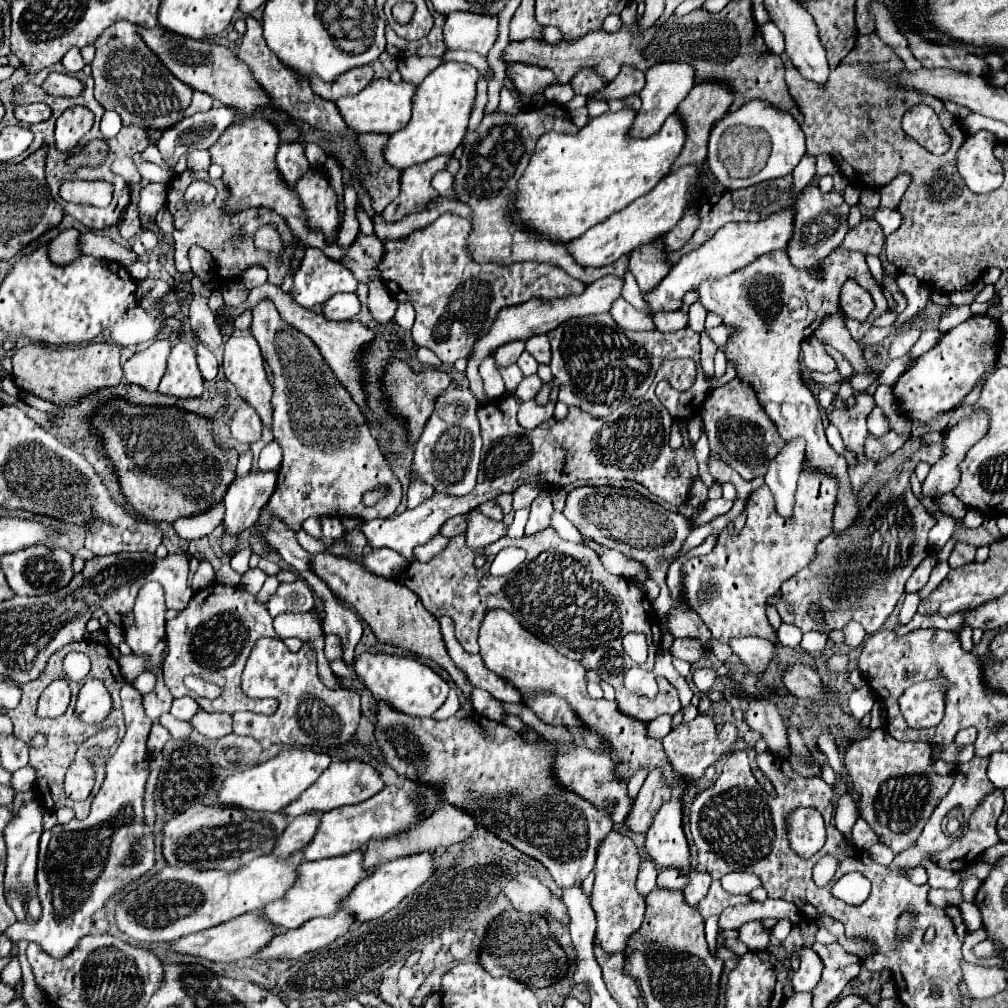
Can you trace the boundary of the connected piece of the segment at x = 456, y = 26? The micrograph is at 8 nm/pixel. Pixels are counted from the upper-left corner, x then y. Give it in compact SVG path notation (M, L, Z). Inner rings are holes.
M452 12L444 24L444 40L448 50L474 50L482 56L498 38L498 16Z

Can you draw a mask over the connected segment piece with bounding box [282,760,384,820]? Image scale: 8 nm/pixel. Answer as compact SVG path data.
M332 760L332 764L320 774L320 778L306 792L302 792L294 802L290 802L282 810L282 814L288 820L292 820L292 818L296 818L300 814L306 814L306 812L330 812L330 810L340 808L340 806L360 804L360 802L372 798L374 794L378 794L382 788L384 788L384 782L372 766L368 766L364 762L358 762L358 760L350 760L350 762Z

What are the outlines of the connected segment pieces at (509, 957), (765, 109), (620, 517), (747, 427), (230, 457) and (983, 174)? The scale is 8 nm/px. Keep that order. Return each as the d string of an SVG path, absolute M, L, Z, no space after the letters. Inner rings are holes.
M516 908L504 910L490 922L480 946L478 962L492 976L524 980L524 984L530 984L530 988L552 986L568 974L568 956L562 950L554 932L550 932L548 918L540 914L524 914Z
M750 100L736 112L726 112L726 116L722 116L712 126L706 164L712 176L726 190L732 192L738 188L748 188L758 182L790 174L804 154L804 132L798 126L798 122L788 112L782 112L764 100ZM768 138L772 142L772 148L770 154L764 158L764 152L758 148L760 144L766 144Z
M580 486L572 488L566 498L566 506L562 514L584 534L592 536L598 544L606 548L616 548L620 552L628 552L628 556L636 556L636 560L644 560L644 564L656 566L662 558L674 556L686 536L690 534L688 520L678 514L662 508L660 504L648 500L636 490L630 488L614 488L614 486Z
M738 378L708 396L704 432L708 436L710 454L732 466L744 480L762 478L768 468L768 460L784 446L774 422L760 406L754 388Z
M114 400L104 404L104 408L92 418L92 426L100 432L100 436L104 436L104 448L116 466L126 500L148 520L174 522L180 516L194 516L208 510L216 500L220 500L222 476L234 476L238 464L236 450L222 452L214 444L210 420L178 408L132 406L126 400Z
M988 130L968 136L960 148L958 172L972 192L992 192L1002 184L1002 164L994 156L998 138Z

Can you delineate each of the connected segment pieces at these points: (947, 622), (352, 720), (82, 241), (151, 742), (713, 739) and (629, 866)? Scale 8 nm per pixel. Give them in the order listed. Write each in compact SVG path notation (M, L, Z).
M964 612L952 614L952 616L920 616L920 614L916 614L908 626L904 626L904 628L902 628L902 626L896 626L894 632L896 632L898 636L904 636L904 634L908 634L908 632L912 632L912 630L918 630L918 628L954 630L954 628L960 626L962 616L964 616Z
M308 644L296 654L288 652L288 648L280 654L252 650L242 674L242 690L252 698L276 698L280 706L272 716L250 711L234 713L234 734L270 740L272 744L298 744L326 750L342 748L354 740L360 722L360 696L348 690L326 688L316 672L316 654Z
M84 232L78 238L78 246L82 254L94 256L94 258L106 258L112 262L118 262L122 266L128 266L136 260L136 254L128 248L122 248L120 244L112 242L108 236L100 236L94 232Z
M154 724L152 726L152 732L148 736L148 752L154 754L154 752L160 752L162 746L170 740L170 734L166 728L162 728L160 724Z
M698 714L692 722L676 726L676 728L662 740L662 744L664 744L666 758L668 758L668 762L672 764L674 772L678 774L678 778L684 780L684 782L694 782L694 780L702 778L704 770L706 770L710 764L718 762L720 756L722 756L726 750L730 750L736 740L738 740L738 730L736 730L734 724L730 724L730 722L720 722L720 728L718 728L718 724L716 724L716 720L714 720L712 716L708 716L708 714Z
M610 832L606 840L600 846L598 860L596 860L596 882L594 890L590 894L592 898L592 908L596 912L596 940L606 952L620 952L626 948L628 938L638 932L644 920L646 912L646 902L636 890L636 874L639 873L640 855L635 843L620 832Z

